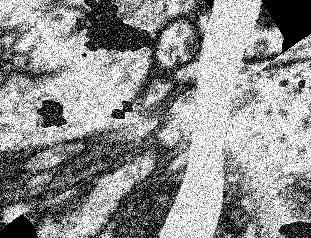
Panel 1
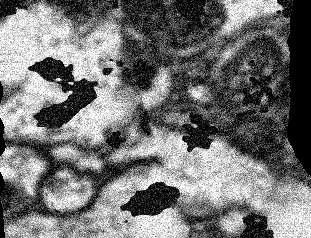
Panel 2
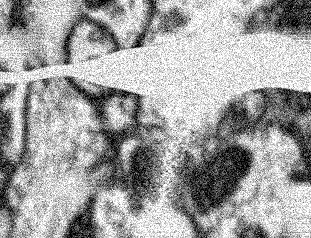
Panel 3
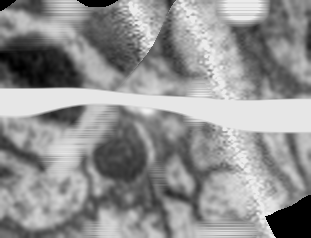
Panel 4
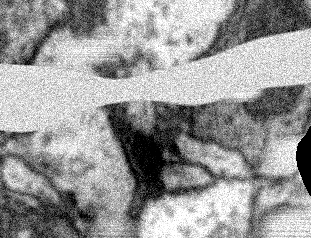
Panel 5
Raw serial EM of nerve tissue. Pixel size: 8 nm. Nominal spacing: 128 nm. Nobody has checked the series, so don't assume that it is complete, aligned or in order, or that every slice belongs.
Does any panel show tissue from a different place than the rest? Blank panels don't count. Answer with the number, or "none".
none

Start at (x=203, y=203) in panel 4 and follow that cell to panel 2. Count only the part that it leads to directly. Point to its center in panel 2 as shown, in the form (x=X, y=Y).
(x=65, y=190)

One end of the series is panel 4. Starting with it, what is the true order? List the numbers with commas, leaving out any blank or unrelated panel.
4, 3, 2, 1, 5

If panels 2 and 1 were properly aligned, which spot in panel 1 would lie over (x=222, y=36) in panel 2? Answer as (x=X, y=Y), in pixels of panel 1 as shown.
(x=110, y=215)

